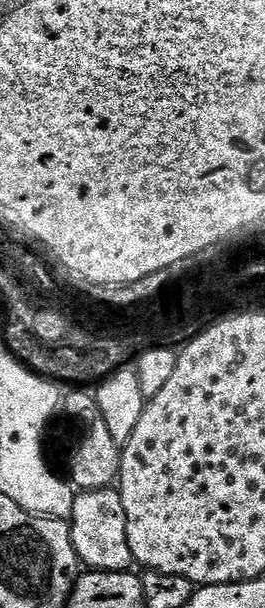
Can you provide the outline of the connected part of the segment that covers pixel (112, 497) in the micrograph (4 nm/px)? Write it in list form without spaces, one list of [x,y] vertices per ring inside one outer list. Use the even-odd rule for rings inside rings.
[[[114,486],[96,491],[79,491],[73,501],[71,510],[71,536],[73,537],[73,549],[77,549],[79,562],[84,568],[96,571],[131,571],[133,560],[129,549],[129,533],[125,521],[125,505],[121,501],[118,490]]]

